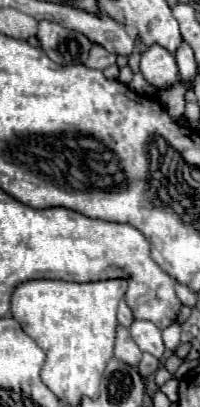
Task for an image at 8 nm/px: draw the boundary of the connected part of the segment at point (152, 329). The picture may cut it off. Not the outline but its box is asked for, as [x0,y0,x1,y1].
[130,321,164,359]

